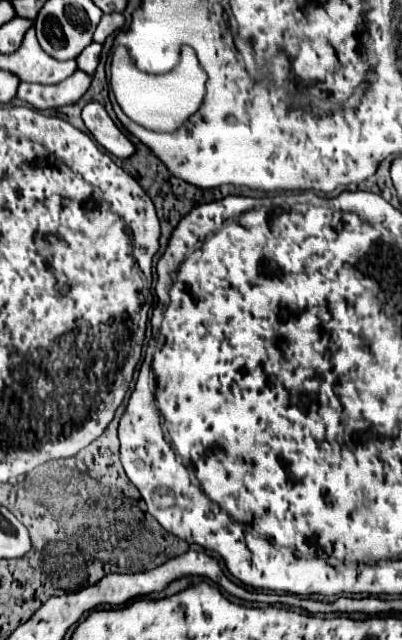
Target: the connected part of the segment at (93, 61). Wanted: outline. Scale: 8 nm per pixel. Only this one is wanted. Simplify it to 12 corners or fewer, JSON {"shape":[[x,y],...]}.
{"shape":[[93,42],[79,54],[77,66],[95,74],[101,56],[101,44]]}

